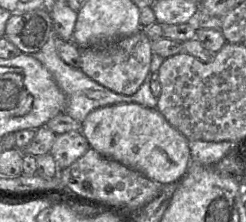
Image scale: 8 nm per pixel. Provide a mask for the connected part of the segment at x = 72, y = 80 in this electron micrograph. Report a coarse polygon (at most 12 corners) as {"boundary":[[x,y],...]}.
{"boundary":[[56,34],[35,56],[65,95],[64,112],[80,123],[120,103],[157,108],[150,73],[133,95],[116,93],[59,57]]}

